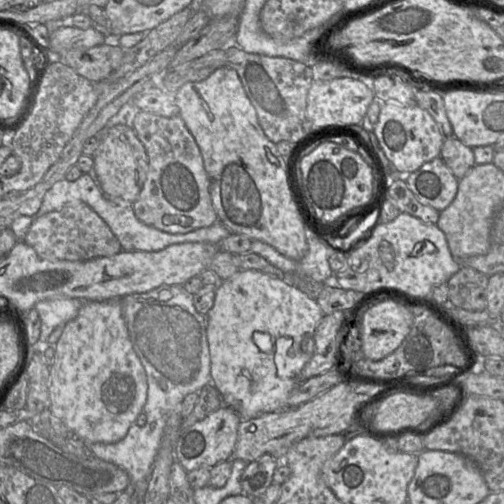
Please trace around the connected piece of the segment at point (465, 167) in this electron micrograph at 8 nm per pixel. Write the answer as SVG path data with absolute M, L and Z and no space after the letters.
M454 136L445 137L440 157L459 180L476 165L473 148L464 145Z

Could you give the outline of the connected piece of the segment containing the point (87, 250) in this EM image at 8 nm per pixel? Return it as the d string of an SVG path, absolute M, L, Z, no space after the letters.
M70 203L34 220L24 240L38 255L51 261L85 261L113 256L122 251L109 226L85 203Z

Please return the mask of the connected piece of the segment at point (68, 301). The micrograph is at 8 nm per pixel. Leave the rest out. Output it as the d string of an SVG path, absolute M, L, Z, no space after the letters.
M79 298L45 299L37 302L34 308L41 320L41 331L37 345L46 342L57 326L65 325L74 319L83 302Z

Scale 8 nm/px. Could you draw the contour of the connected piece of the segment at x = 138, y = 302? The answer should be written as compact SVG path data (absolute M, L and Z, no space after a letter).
M161 285L146 293L132 293L120 298L120 303L133 349L147 376L147 399L143 408L147 422L143 427L134 422L126 436L116 443L85 443L95 457L125 470L131 484L143 479L149 483L170 413L181 405L186 395L199 392L212 382L207 317L196 310L193 295L180 285Z

